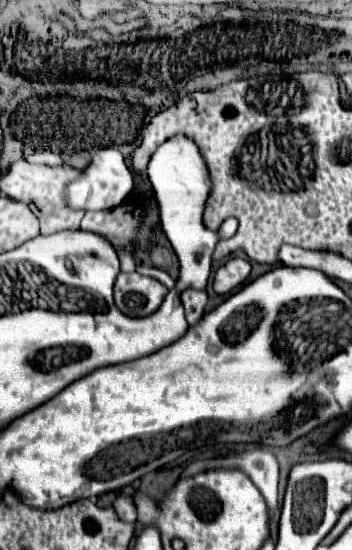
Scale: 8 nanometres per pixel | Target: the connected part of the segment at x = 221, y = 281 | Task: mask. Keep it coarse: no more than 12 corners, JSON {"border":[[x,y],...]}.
{"border":[[229,258],[213,278],[217,294],[239,288],[251,272],[243,258]]}

